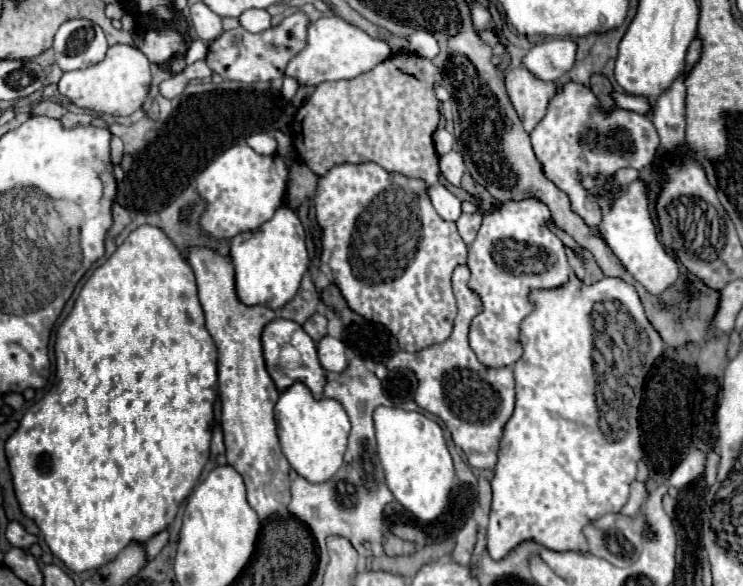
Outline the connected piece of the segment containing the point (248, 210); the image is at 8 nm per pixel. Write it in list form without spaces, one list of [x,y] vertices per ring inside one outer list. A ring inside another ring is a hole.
[[[246,143],[232,145],[218,155],[194,181],[200,199],[206,203],[206,209],[200,215],[202,233],[220,241],[258,229],[284,203],[286,183],[288,169],[282,157],[258,155]]]

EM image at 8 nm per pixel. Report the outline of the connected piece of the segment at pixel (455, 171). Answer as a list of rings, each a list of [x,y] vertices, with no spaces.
[[[450,151],[450,153],[446,153],[446,155],[440,157],[440,169],[442,169],[444,177],[446,177],[452,185],[458,187],[462,175],[464,175],[464,171],[466,171],[466,165],[464,165],[464,159],[462,159],[462,155],[460,155],[458,151]]]

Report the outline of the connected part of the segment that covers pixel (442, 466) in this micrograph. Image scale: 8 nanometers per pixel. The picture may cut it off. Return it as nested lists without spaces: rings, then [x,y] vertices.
[[[376,407],[374,429],[386,485],[396,501],[420,521],[434,521],[446,507],[454,485],[454,465],[440,425],[418,413],[398,407]]]

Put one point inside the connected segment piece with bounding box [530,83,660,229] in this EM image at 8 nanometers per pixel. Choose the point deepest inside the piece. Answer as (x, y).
(575, 135)

